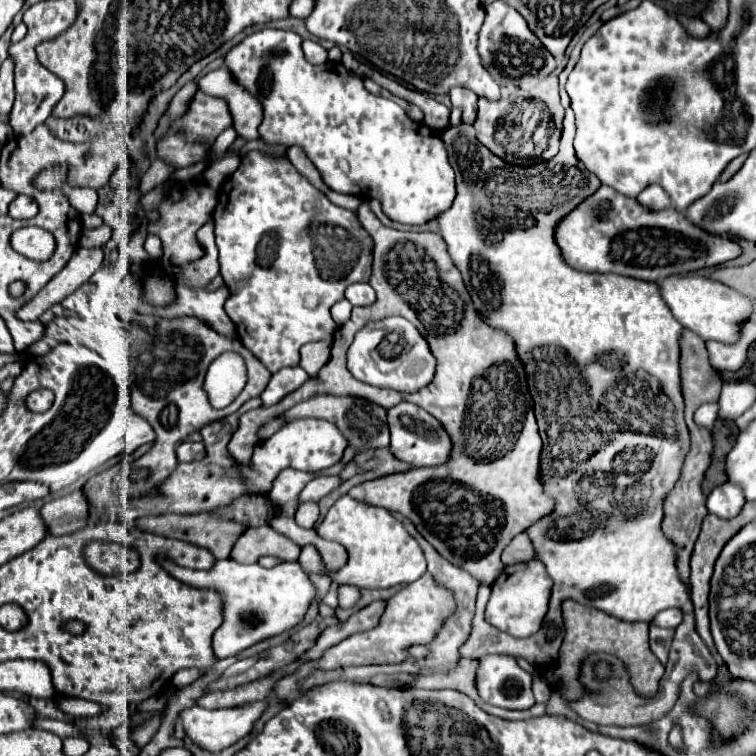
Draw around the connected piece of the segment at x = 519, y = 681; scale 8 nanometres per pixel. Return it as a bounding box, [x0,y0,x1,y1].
[478,655,534,709]

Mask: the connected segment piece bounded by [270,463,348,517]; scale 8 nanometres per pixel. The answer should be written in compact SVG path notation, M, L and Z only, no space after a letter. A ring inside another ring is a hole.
M337 463L336 465L316 472L316 473L304 473L304 471L294 471L294 469L284 469L280 473L280 477L274 481L274 487L270 491L270 501L276 509L278 515L284 515L284 517L294 517L298 505L292 505L292 503L298 503L298 497L300 497L300 491L304 489L304 485L318 477L320 475L338 475L348 463Z

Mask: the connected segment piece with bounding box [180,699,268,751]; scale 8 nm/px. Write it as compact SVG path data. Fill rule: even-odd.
M268 699L250 703L250 705L242 705L242 707L234 707L234 709L218 709L218 711L210 711L210 709L202 709L202 707L190 707L190 709L184 709L180 713L180 721L182 721L186 735L196 745L200 745L208 751L220 751L220 749L236 743L240 737L246 737L250 733L250 729L254 727L254 723L262 717L266 707L268 707Z

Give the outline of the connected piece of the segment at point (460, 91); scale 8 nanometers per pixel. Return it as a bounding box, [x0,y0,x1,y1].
[450,87,478,123]

